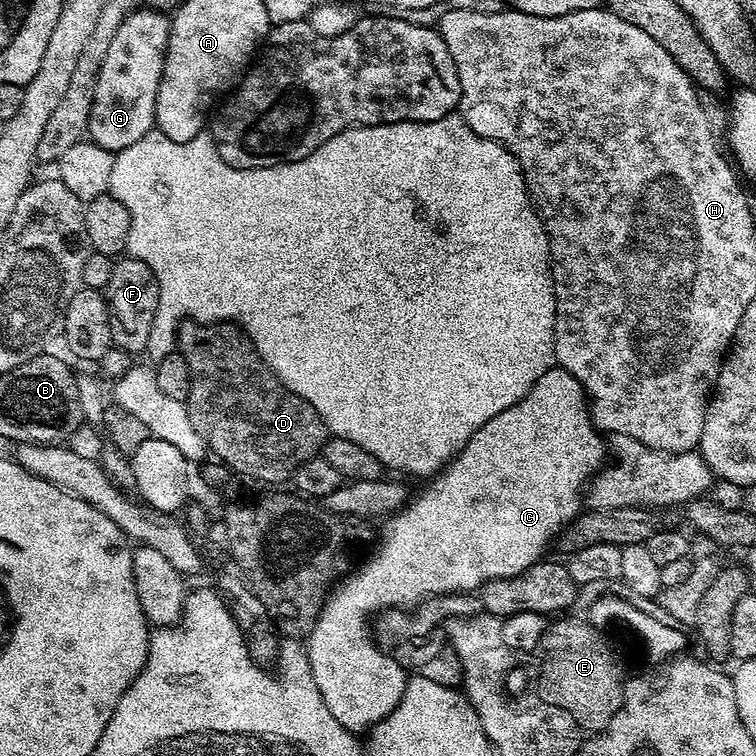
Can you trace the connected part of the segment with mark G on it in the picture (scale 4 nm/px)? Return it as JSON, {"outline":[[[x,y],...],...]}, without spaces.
{"outline":[[[145,6],[132,11],[122,26],[118,26],[118,34],[114,34],[114,42],[110,42],[106,58],[102,58],[98,82],[92,91],[87,131],[91,143],[115,154],[123,148],[134,146],[134,142],[153,131],[156,94],[164,69],[169,31],[169,17],[163,11],[153,11]]]}

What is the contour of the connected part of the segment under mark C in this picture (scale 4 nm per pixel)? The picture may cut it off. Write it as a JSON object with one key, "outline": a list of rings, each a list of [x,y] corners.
{"outline":[[[559,366],[549,368],[547,372],[543,372],[540,375],[538,382],[534,382],[534,386],[520,399],[520,403],[513,408],[508,408],[502,414],[498,414],[493,420],[486,421],[470,437],[459,453],[453,456],[443,468],[425,483],[429,484],[417,496],[415,493],[400,511],[393,512],[391,516],[383,521],[385,536],[381,538],[380,545],[369,554],[368,561],[356,573],[353,574],[352,572],[345,575],[328,592],[324,607],[316,620],[316,625],[306,640],[306,643],[308,643],[308,650],[306,649],[307,667],[310,669],[310,677],[312,676],[313,682],[316,683],[313,684],[315,691],[328,696],[330,708],[336,711],[338,717],[346,718],[347,721],[354,721],[355,723],[366,722],[374,714],[379,714],[382,719],[386,719],[396,708],[398,702],[404,699],[404,685],[406,683],[406,676],[404,677],[404,675],[406,675],[406,669],[403,664],[397,662],[393,656],[380,647],[374,636],[372,640],[372,632],[368,629],[368,612],[377,611],[376,613],[379,613],[389,606],[408,606],[404,604],[416,606],[429,598],[443,598],[449,594],[472,594],[487,580],[516,576],[519,572],[524,572],[531,564],[536,564],[541,560],[545,555],[544,547],[551,540],[553,543],[554,538],[559,537],[561,529],[580,515],[582,512],[581,493],[585,491],[590,478],[595,477],[596,473],[605,467],[605,464],[606,440],[598,431],[596,425],[592,423],[590,401],[584,395],[584,387],[573,376],[568,375],[568,371],[565,368]]]}

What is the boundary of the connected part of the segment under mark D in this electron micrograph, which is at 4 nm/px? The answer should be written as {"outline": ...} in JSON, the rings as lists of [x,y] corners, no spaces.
{"outline":[[[187,319],[181,323],[176,329],[176,348],[182,354],[182,358],[186,358],[186,366],[190,366],[190,394],[187,398],[188,417],[190,422],[194,422],[194,430],[198,430],[198,434],[202,434],[205,444],[208,446],[209,453],[217,461],[224,464],[233,473],[241,472],[244,476],[249,476],[252,480],[261,480],[266,486],[276,486],[279,480],[287,481],[291,477],[299,464],[306,462],[311,456],[317,455],[323,449],[325,440],[328,439],[330,433],[324,427],[324,420],[318,413],[316,408],[309,400],[303,400],[298,394],[290,391],[282,381],[278,379],[274,373],[268,369],[266,362],[258,354],[258,350],[252,344],[252,339],[236,327],[231,322],[221,322],[219,324],[199,324],[197,320]]]}

